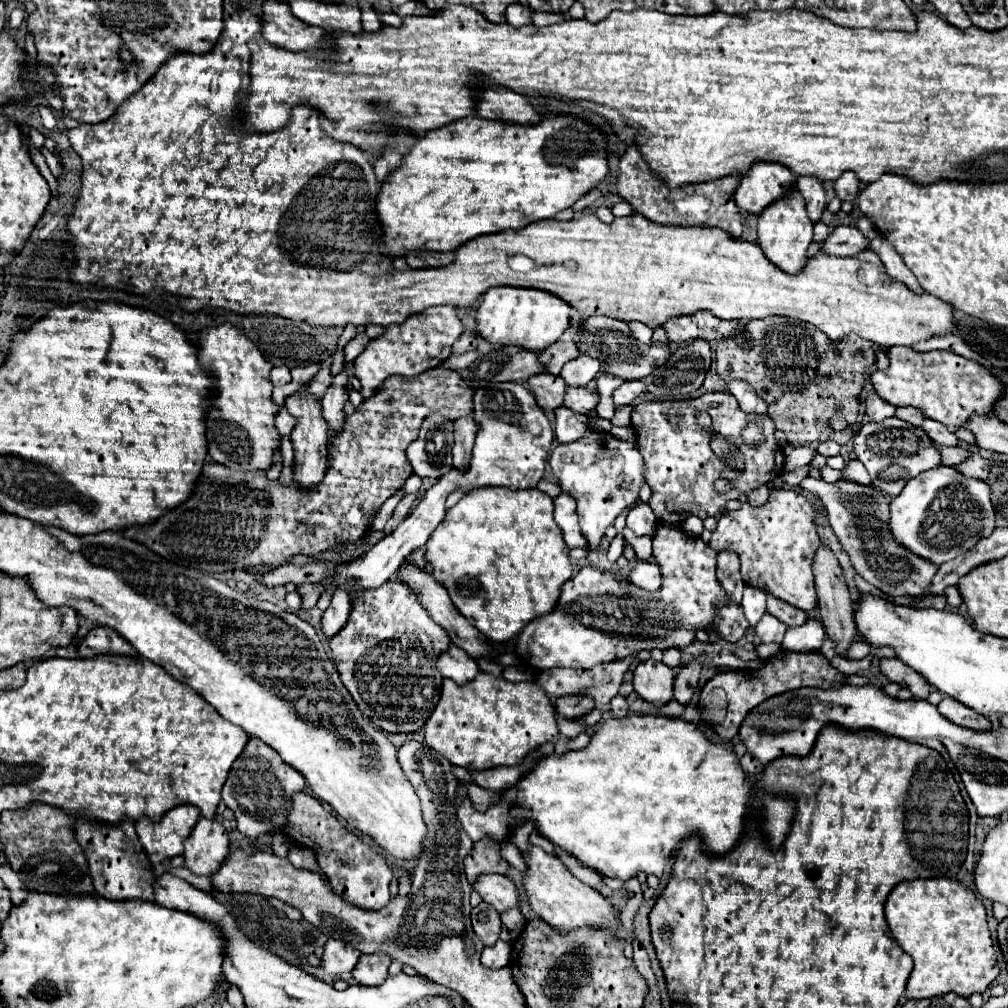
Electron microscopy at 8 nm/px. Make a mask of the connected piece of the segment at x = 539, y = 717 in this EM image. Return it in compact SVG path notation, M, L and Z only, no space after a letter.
M480 672L464 686L444 680L440 702L424 726L424 744L444 756L450 764L466 770L516 766L534 748L546 742L558 742L558 714L568 720L580 720L594 710L594 702L588 696L560 696L554 700L554 706L546 692L534 682L514 684L488 672Z

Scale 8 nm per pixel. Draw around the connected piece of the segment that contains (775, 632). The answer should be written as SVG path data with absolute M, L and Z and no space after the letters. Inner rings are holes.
M766 614L756 626L756 636L762 640L762 642L776 642L780 644L782 638L784 638L784 632L788 630L780 620L776 620L772 614Z

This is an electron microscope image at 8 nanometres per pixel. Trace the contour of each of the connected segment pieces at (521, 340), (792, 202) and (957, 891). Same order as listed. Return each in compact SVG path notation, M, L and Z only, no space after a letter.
M496 286L484 294L482 302L476 308L474 320L478 334L490 344L520 346L530 352L542 352L550 344L558 342L558 338L570 326L572 316L574 316L574 308L570 308L564 300L548 292Z
M794 188L788 192L786 198L770 204L758 216L758 246L764 250L764 256L782 272L796 274L806 268L808 262L808 246L812 244L812 222L808 218L802 194Z
M928 878L928 880L910 880L900 882L886 900L886 922L896 942L914 958L914 968L906 984L908 998L934 998L948 992L970 998L976 992L986 992L990 984L998 978L997 952L988 930L986 910L980 898L966 886L950 878Z

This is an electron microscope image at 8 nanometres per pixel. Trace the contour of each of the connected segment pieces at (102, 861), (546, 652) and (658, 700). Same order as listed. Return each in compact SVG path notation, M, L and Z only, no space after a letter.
M76 820L76 840L82 846L88 864L90 864L90 874L94 880L94 888L102 898L108 900L148 900L148 902L156 902L154 900L154 870L152 864L136 836L134 824L122 822L120 828L118 826L102 826L100 824L90 824L84 820Z
M658 526L652 538L653 557L662 574L661 592L646 592L636 588L628 578L614 572L600 572L596 568L582 568L572 580L562 586L562 596L554 612L532 620L518 636L518 654L534 668L548 670L554 666L594 668L596 664L622 660L642 650L670 650L686 648L696 640L696 630L714 628L724 640L738 642L748 630L748 620L740 604L732 602L720 588L716 578L716 550L704 544L700 538L690 538L680 526Z
M646 660L640 662L640 666L634 670L634 690L636 694L656 706L664 706L668 704L674 696L672 696L672 686L674 686L674 678L676 678L676 670L668 668L664 662L656 662L656 660Z

